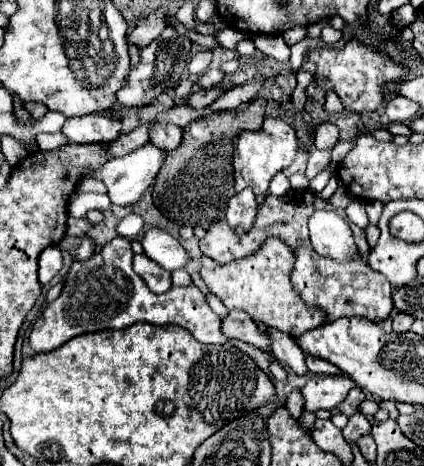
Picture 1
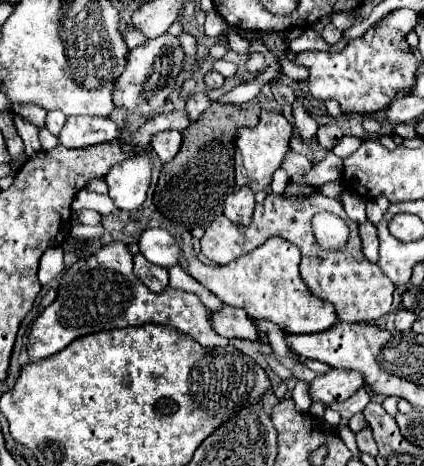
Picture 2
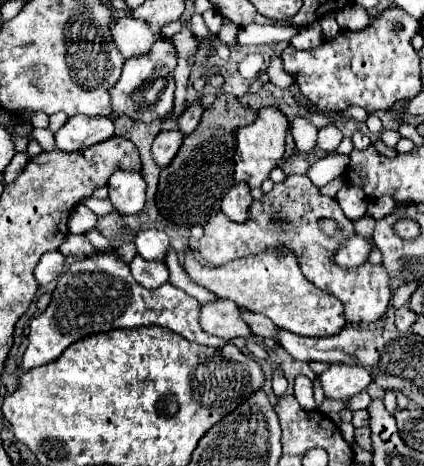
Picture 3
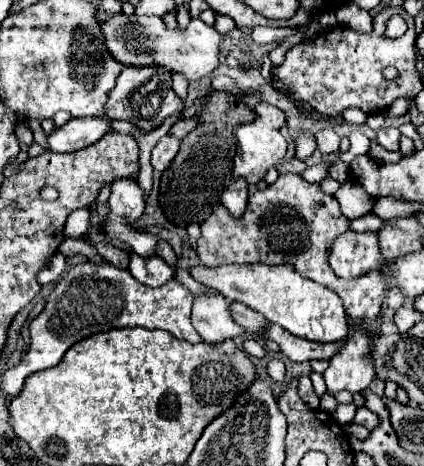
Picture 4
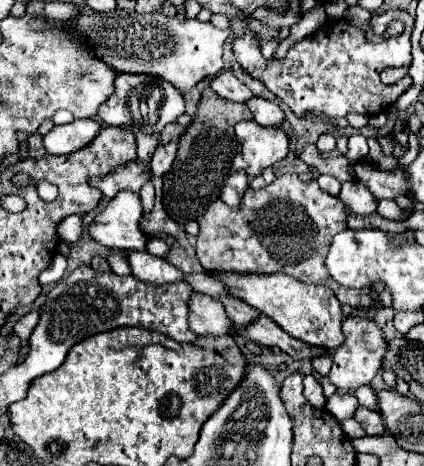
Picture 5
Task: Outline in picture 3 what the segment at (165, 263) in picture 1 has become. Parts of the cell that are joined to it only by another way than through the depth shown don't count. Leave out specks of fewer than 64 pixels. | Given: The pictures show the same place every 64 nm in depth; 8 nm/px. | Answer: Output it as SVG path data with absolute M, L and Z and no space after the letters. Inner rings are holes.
M148 230L148 232L138 232L138 236L134 238L136 250L144 260L164 260L168 248L170 248L170 240L164 232L156 232L156 230Z

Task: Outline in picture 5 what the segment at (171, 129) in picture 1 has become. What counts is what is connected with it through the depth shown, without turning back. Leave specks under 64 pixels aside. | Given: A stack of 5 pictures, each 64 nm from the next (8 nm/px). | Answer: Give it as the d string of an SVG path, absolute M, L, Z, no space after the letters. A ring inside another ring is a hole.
M177 141L156 148L156 152L152 154L152 160L150 160L150 168L152 168L154 176L164 176L166 172L172 170L172 162L174 162L177 156L177 150Z

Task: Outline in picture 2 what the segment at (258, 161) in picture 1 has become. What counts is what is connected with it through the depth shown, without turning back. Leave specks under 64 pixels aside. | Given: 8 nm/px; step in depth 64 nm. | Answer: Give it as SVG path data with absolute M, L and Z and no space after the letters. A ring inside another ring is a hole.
M261 110L259 123L254 128L240 128L236 136L235 154L235 184L236 186L250 186L254 192L264 190L272 182L274 170L280 168L286 152L288 152L288 142L292 136L292 125L281 113L270 110Z

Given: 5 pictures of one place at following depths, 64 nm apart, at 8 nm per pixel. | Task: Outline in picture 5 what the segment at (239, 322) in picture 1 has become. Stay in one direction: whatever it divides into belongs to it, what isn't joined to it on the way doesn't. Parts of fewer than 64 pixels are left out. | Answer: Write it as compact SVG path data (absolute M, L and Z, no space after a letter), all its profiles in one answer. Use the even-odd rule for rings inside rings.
M194 292L188 300L188 328L196 336L222 336L234 332L224 306L212 296L200 292Z

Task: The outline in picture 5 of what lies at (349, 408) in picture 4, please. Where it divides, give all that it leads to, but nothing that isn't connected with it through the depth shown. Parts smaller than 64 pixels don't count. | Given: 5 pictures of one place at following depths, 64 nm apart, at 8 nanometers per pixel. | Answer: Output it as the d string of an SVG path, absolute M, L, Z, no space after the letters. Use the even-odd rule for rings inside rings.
M334 394L328 402L326 402L326 410L340 422L340 420L346 420L346 418L352 418L354 412L358 408L358 400L354 394L344 394L344 396L338 396Z

